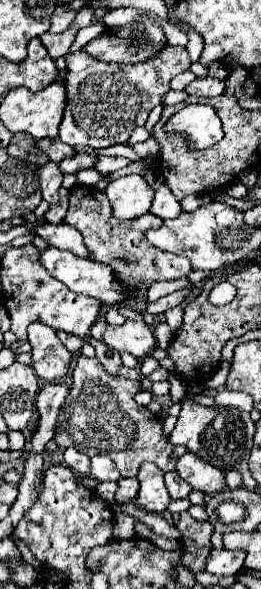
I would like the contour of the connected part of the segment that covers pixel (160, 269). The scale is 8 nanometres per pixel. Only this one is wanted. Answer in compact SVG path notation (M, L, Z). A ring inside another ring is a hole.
M72 187L70 189L70 209L68 209L64 223L72 225L74 229L82 233L84 245L90 251L90 259L100 261L112 269L116 281L124 287L128 299L138 297L140 293L144 293L150 285L158 281L178 279L192 271L188 259L160 251L152 247L148 239L144 239L146 229L160 227L162 223L160 217L146 213L136 219L118 219L114 217L112 205L106 199L106 195L102 191L96 191L94 187Z

